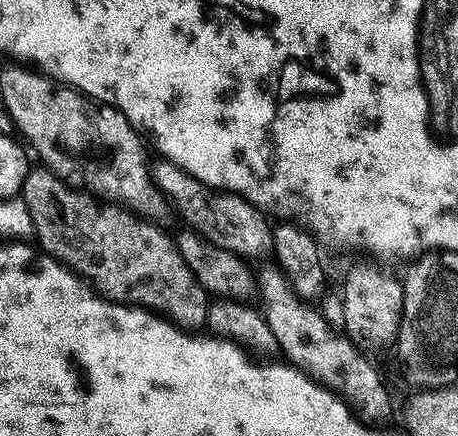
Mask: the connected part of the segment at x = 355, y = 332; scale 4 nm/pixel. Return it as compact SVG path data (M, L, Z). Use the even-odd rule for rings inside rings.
M377 260L358 261L346 273L346 282L340 286L342 302L344 303L344 323L341 328L345 336L349 337L355 345L365 347L365 345L382 345L385 341L393 342L398 335L398 324L402 318L402 283L396 276L393 277L386 268Z

